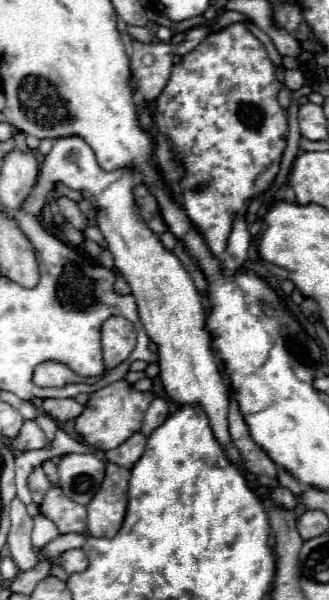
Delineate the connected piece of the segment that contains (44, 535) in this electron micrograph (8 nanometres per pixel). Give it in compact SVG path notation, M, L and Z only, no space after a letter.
M41 513L34 518L34 527L36 527L34 532L37 534L32 534L32 544L36 548L44 548L50 540L59 536L56 525Z

